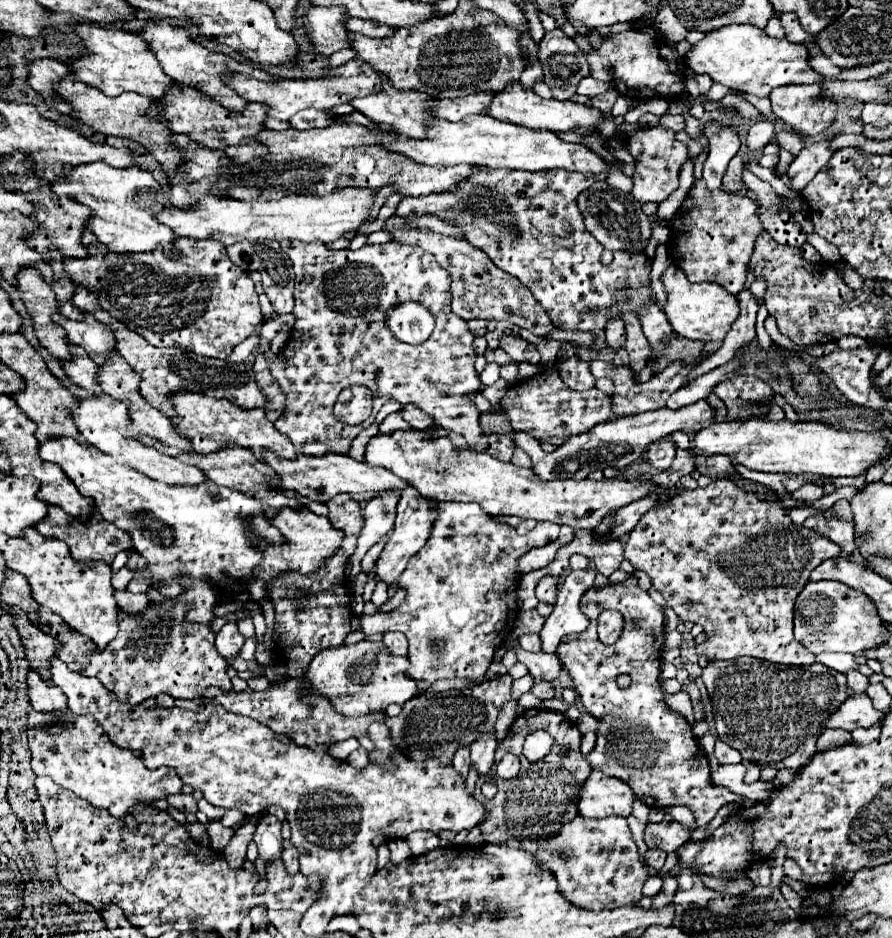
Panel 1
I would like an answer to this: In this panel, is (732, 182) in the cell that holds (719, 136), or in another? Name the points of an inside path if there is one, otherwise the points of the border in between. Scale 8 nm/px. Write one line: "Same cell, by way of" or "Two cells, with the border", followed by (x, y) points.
Two cells, with the border (721, 189), (723, 177), (725, 171), (727, 170), (728, 164), (730, 163), (730, 160), (732, 160), (732, 158), (735, 155), (740, 154)

